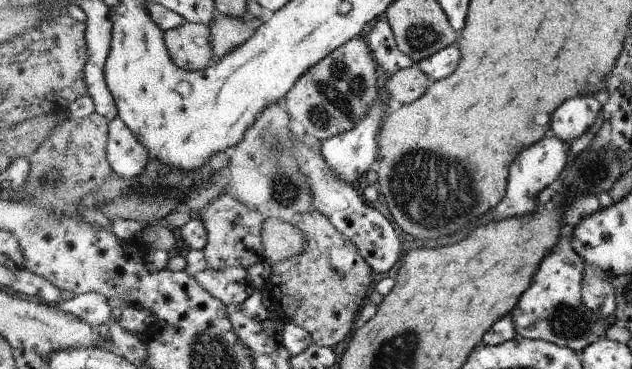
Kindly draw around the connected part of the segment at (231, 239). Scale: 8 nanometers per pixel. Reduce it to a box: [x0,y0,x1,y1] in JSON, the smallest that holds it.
[198,193,266,270]

